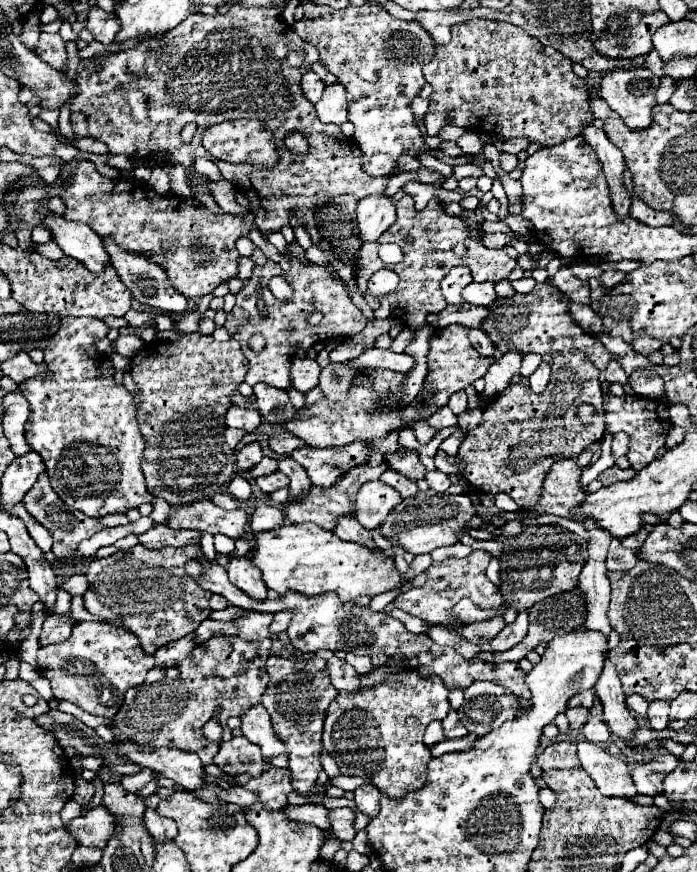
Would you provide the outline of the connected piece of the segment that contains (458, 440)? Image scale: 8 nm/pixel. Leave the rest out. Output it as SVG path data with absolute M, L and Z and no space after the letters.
M456 431L456 433L451 434L443 440L439 448L443 451L449 451L450 456L455 456L462 444L462 439L464 439L464 433Z

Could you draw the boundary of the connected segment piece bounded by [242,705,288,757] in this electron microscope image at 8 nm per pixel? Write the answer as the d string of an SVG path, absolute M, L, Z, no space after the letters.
M256 705L242 715L242 733L248 741L260 745L264 757L288 753L286 745L282 745L282 739L276 737L270 723L270 715L262 705Z

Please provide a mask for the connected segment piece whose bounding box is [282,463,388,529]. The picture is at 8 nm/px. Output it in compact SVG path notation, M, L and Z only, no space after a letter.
M380 463L376 467L352 467L350 471L346 471L346 475L342 475L342 479L338 479L338 483L334 483L334 487L310 487L310 491L306 495L302 495L300 499L290 499L286 503L282 503L282 511L286 515L286 519L290 523L316 523L322 529L330 529L334 527L334 521L338 515L352 515L352 503L356 497L356 491L362 487L362 483L366 481L374 481L380 479L380 475L388 469L388 463Z

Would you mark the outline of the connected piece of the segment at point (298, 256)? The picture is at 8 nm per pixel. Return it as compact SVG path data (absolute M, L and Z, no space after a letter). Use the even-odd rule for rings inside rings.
M290 243L288 245L288 261L292 265L292 269L288 273L284 273L282 277L290 283L290 287L294 289L294 295L290 301L280 301L276 299L268 285L268 279L272 279L276 273L276 263L272 259L266 261L266 265L256 265L252 271L252 277L244 281L244 287L240 289L240 293L236 295L236 305L232 307L232 311L226 317L226 331L232 335L232 339L240 341L242 351L250 363L250 371L246 373L246 383L248 385L256 385L256 383L268 383L272 387L278 389L286 389L290 387L290 363L292 363L292 355L296 347L302 347L304 351L310 349L316 343L326 343L326 339L332 337L346 337L346 335L356 335L366 327L366 319L360 313L360 309L352 303L350 293L346 289L346 283L336 277L336 271L330 271L328 267L320 267L316 263L310 263L306 257L306 251L302 247L298 247L298 243ZM262 285L262 299L266 303L266 313L260 313L260 309L256 307L256 287ZM320 311L324 315L322 323L318 325L310 325L308 317L312 313ZM244 317L250 317L250 323L242 325L240 321ZM252 335L262 335L266 339L266 347L256 353L248 347L248 339Z

